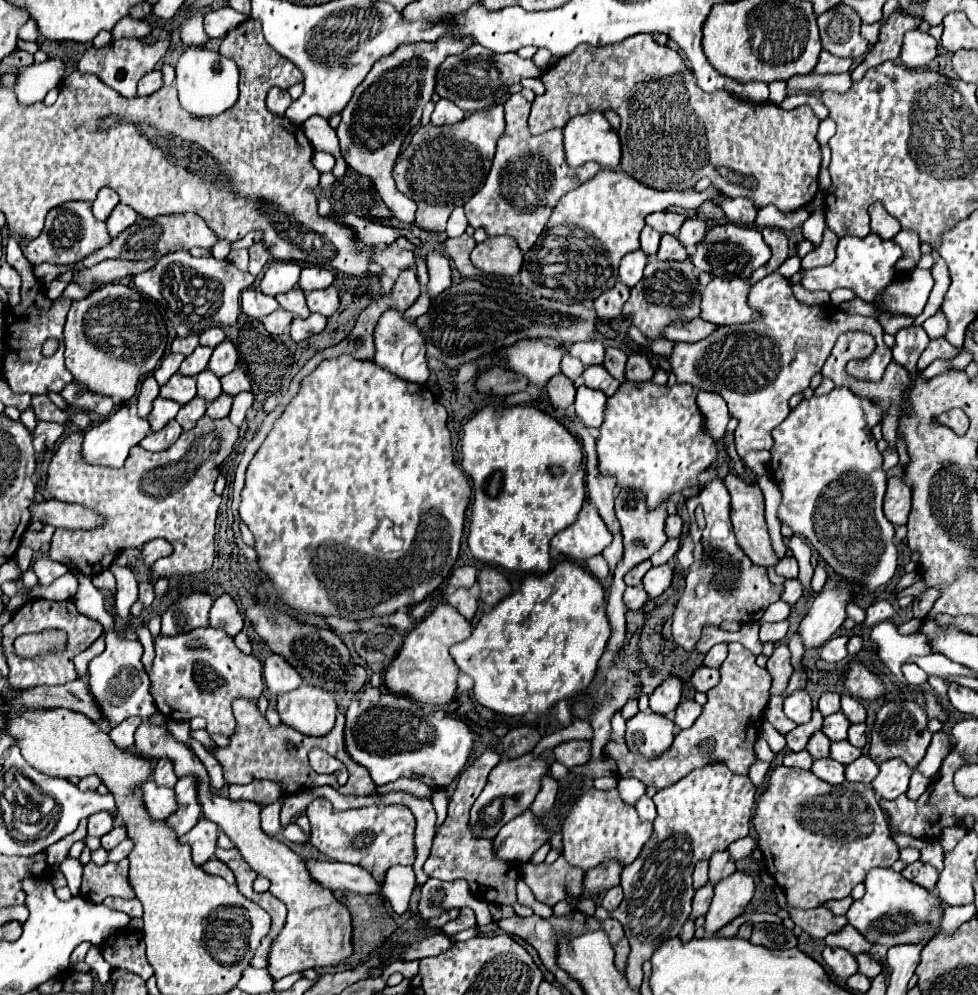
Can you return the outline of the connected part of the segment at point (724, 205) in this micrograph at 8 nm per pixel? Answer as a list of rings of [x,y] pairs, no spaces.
[[[599,170],[595,178],[583,182],[567,192],[549,218],[539,242],[525,254],[519,282],[549,300],[563,304],[585,304],[591,308],[593,300],[613,286],[619,278],[619,262],[625,254],[639,250],[639,234],[645,226],[645,216],[667,208],[699,210],[703,202],[715,202],[729,222],[751,226],[757,218],[757,206],[749,198],[729,198],[709,186],[705,192],[697,190],[655,190],[637,182],[623,170]]]

